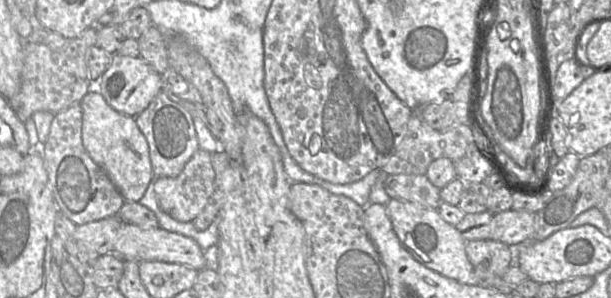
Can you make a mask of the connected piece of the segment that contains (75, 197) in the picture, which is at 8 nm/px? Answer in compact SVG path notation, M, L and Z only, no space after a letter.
M74 103L56 113L46 142L40 146L58 211L77 226L118 216L125 200L108 174L89 156L82 141L82 107Z

